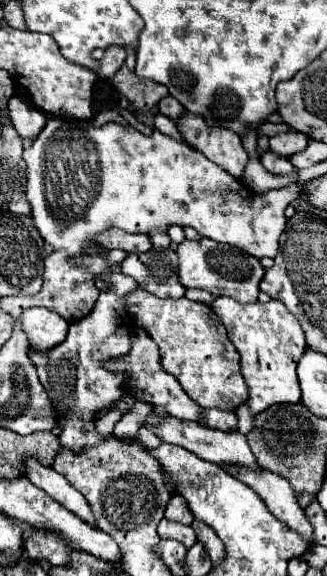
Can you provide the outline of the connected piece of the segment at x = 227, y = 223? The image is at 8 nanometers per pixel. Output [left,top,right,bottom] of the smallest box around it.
[24,117,302,259]

